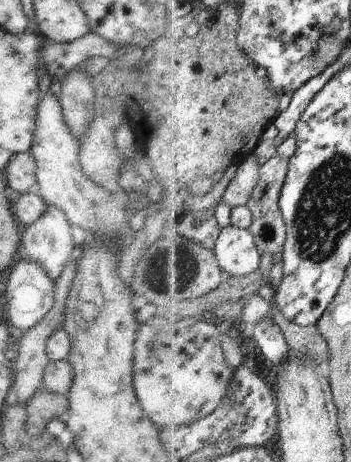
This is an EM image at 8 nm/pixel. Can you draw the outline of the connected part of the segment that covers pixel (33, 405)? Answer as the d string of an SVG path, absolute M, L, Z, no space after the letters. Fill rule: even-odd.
M37 389L27 406L27 435L39 437L46 431L47 423L55 418L64 419L68 411L68 393L57 394Z

